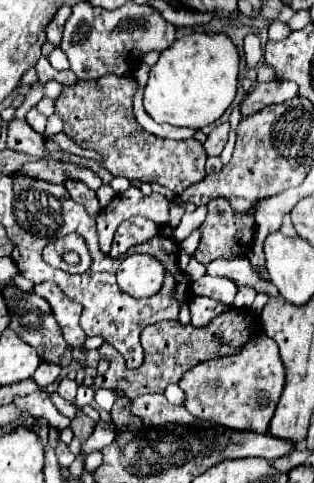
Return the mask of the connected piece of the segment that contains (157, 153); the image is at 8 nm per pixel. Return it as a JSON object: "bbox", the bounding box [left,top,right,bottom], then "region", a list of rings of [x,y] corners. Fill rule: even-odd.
{"bbox":[55,76,205,194],"region":[[[103,76],[99,80],[79,80],[73,86],[63,86],[61,96],[55,100],[55,114],[63,120],[63,132],[81,148],[95,150],[101,158],[105,168],[113,176],[125,176],[127,180],[141,180],[141,182],[157,182],[175,194],[181,194],[191,184],[203,180],[205,176],[205,150],[203,144],[195,138],[189,140],[167,140],[149,134],[143,130],[143,126],[137,124],[135,112],[133,112],[133,98],[139,88],[139,82],[135,76]]]}

